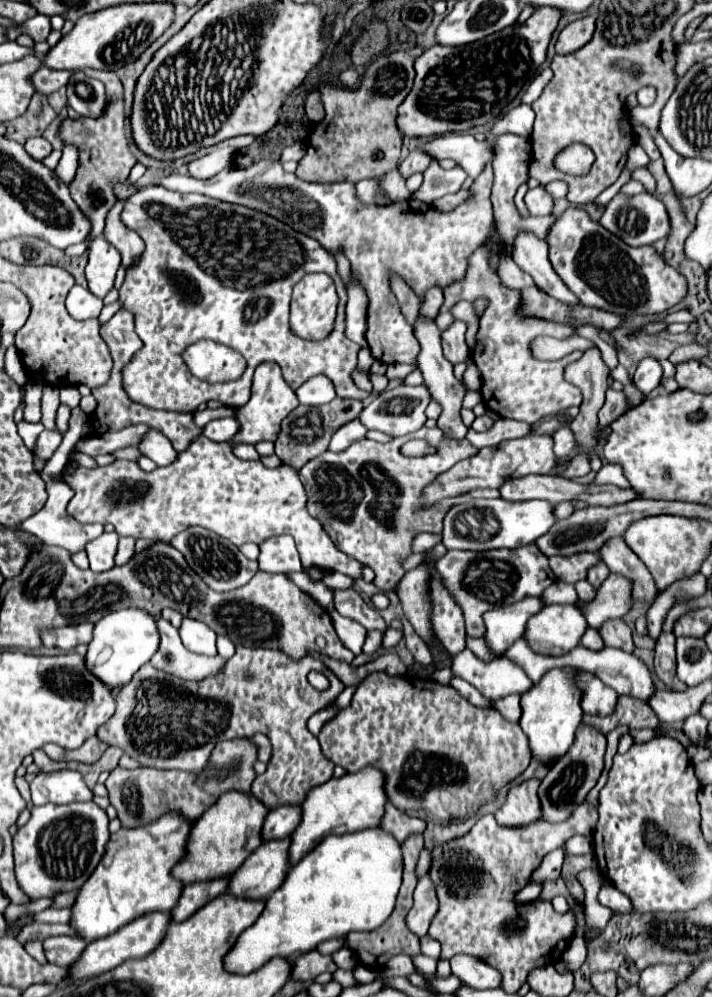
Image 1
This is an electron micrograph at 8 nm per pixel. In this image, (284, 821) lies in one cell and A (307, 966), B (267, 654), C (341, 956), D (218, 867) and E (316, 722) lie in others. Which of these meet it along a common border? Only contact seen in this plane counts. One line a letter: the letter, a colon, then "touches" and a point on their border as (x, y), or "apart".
A: apart
B: touches (284, 806)
C: apart
D: touches (261, 826)
E: apart

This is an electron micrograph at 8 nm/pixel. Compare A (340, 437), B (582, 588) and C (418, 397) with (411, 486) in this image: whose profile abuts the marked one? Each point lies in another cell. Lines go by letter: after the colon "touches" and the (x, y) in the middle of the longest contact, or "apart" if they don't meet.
A: touches (347, 447)
B: apart
C: touches (409, 433)

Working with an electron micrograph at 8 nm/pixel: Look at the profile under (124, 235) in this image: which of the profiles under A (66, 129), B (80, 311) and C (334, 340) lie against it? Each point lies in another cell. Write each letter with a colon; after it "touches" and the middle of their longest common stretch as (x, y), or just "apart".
A: touches (107, 217)
B: apart
C: touches (135, 232)

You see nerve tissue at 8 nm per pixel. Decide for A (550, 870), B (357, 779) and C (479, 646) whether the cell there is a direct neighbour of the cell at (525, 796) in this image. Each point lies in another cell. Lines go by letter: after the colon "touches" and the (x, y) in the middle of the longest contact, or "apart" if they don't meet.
A: apart
B: apart
C: apart

